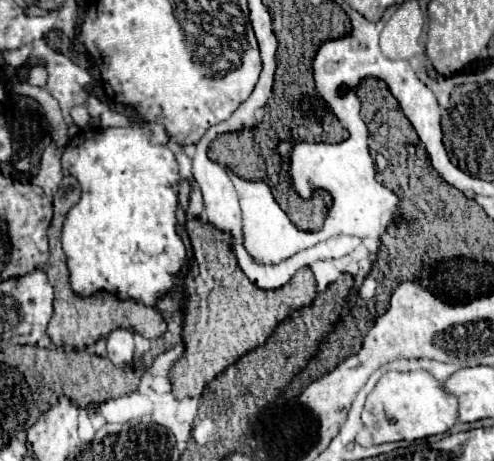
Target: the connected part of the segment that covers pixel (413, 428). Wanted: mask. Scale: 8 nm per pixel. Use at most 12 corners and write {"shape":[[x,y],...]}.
{"shape":[[387,371],[363,425],[375,443],[449,431],[457,397],[429,371]]}

